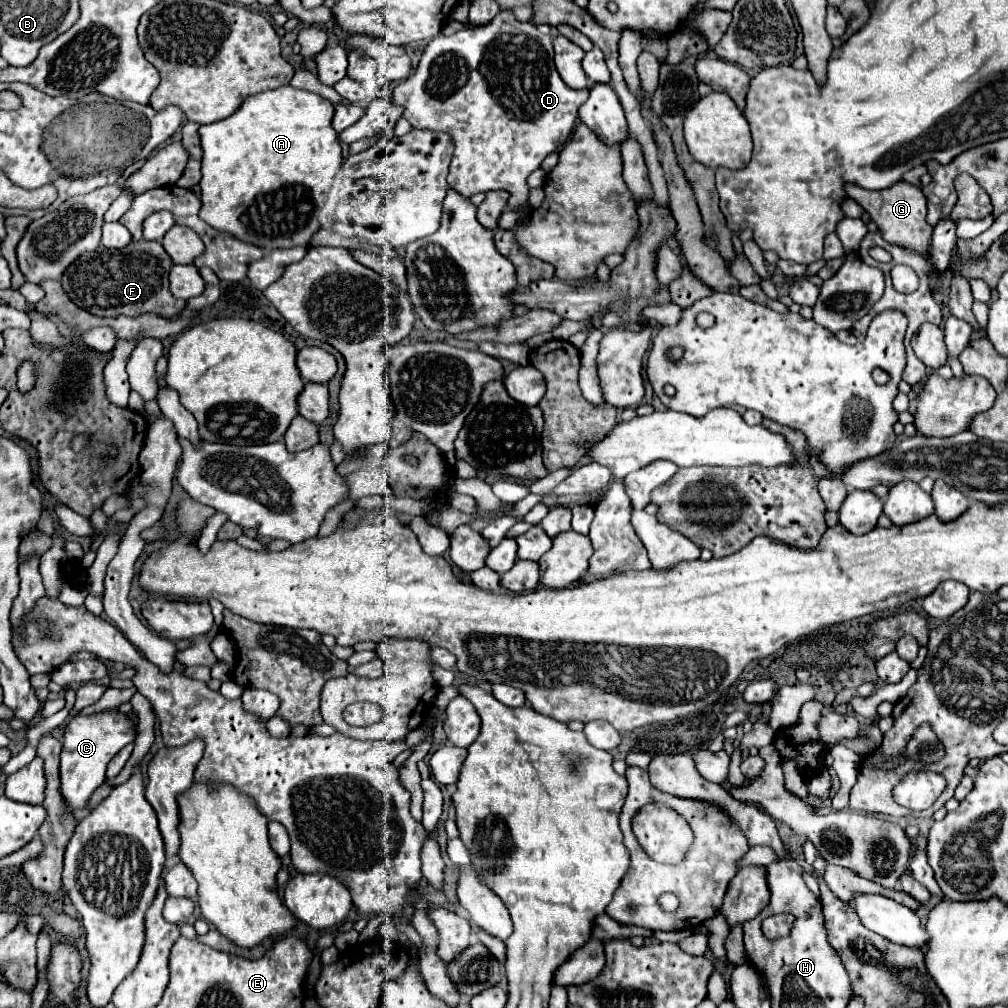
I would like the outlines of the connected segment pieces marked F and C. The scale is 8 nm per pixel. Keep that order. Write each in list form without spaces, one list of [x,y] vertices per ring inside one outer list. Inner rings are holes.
[[[131,242],[121,250],[99,248],[93,254],[81,254],[65,274],[61,276],[63,290],[83,310],[101,318],[137,316],[137,314],[159,314],[175,316],[185,308],[183,300],[177,300],[169,292],[169,270],[173,262],[159,242]]]
[[[101,712],[93,716],[75,716],[65,728],[63,752],[61,752],[61,786],[59,792],[67,808],[79,818],[79,812],[87,810],[91,794],[105,782],[107,762],[129,742],[133,742],[133,726],[129,720],[115,720],[113,712]]]

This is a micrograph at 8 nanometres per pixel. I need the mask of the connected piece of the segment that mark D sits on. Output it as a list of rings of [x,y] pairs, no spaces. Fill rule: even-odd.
[[[505,16],[503,20],[491,20],[487,26],[481,28],[481,32],[475,32],[475,30],[461,30],[453,36],[443,36],[439,34],[437,38],[431,40],[431,44],[427,44],[423,56],[421,56],[421,62],[415,70],[415,74],[411,74],[407,80],[403,80],[401,84],[395,86],[395,92],[393,92],[393,100],[395,104],[401,104],[405,106],[405,112],[403,112],[403,118],[409,120],[409,124],[417,130],[445,130],[445,134],[449,134],[453,138],[453,144],[455,144],[455,154],[453,154],[453,160],[451,160],[451,168],[449,168],[449,176],[447,176],[447,182],[453,190],[457,190],[459,194],[471,198],[477,193],[487,193],[491,190],[505,190],[509,192],[509,200],[507,200],[507,208],[509,210],[517,210],[521,212],[519,220],[527,220],[529,218],[529,188],[527,188],[527,176],[531,172],[535,172],[543,158],[555,150],[559,150],[567,136],[571,134],[573,130],[573,124],[575,124],[575,118],[577,118],[577,108],[587,100],[589,96],[589,90],[583,88],[583,90],[571,90],[563,80],[561,76],[557,74],[555,70],[555,64],[553,64],[553,46],[551,46],[551,36],[545,36],[545,34],[539,34],[539,30],[531,24],[531,22],[517,22],[513,16]]]

